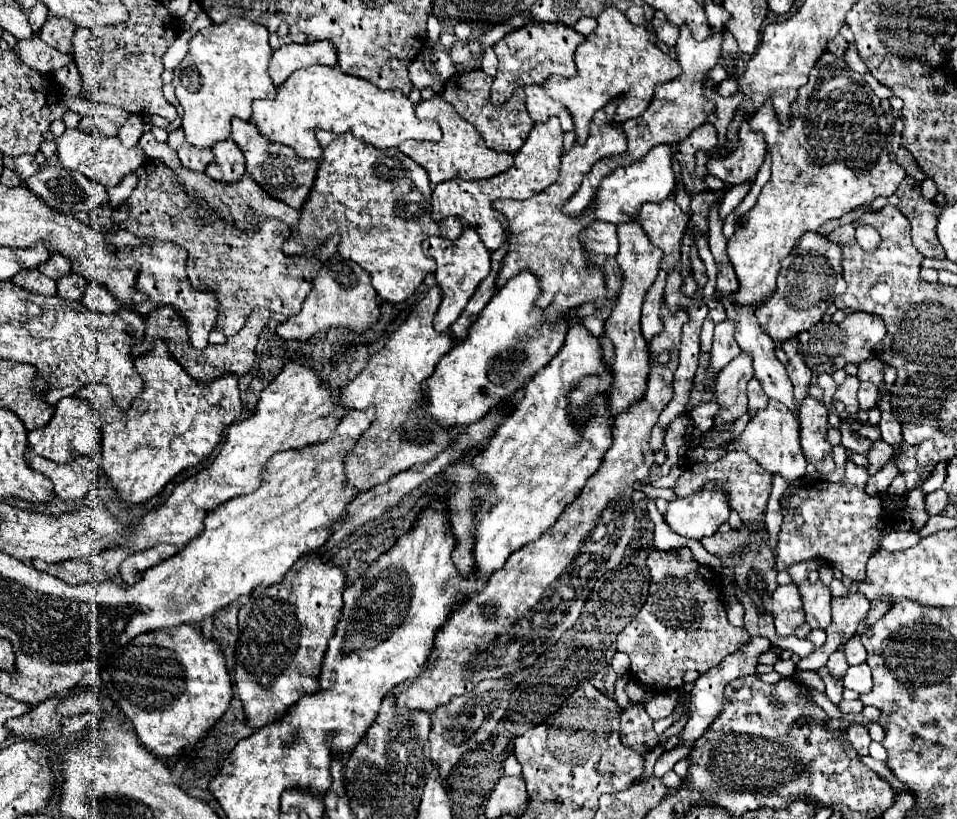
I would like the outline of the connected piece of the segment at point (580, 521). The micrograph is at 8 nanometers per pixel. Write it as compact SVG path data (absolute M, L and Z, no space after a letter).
M664 301L662 321L662 333L648 341L648 355L654 359L668 351L670 359L668 363L650 361L646 393L616 417L614 443L606 451L602 467L586 481L576 501L566 507L564 515L538 541L514 551L504 567L488 577L486 587L454 611L442 627L442 635L434 641L438 659L424 669L410 689L396 697L398 703L410 709L434 711L454 695L470 693L482 679L498 679L534 665L538 653L554 645L578 621L594 583L606 571L620 567L634 533L634 483L648 477L654 465L650 433L674 395L672 381L678 367L680 329L688 321L688 313L684 309L672 313Z

